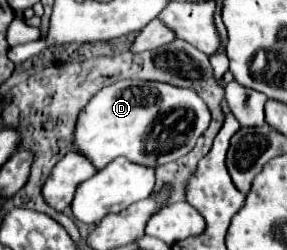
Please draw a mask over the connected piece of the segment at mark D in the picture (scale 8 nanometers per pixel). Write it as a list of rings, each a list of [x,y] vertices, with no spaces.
[[[119,80],[99,90],[85,106],[85,112],[79,114],[75,144],[99,170],[119,156],[155,168],[191,152],[209,120],[207,104],[189,88],[147,80]]]

